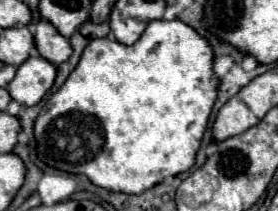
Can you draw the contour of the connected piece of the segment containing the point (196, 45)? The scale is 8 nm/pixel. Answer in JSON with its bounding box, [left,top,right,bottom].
[35,18,219,194]

